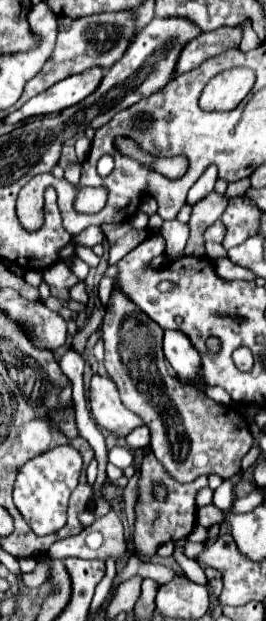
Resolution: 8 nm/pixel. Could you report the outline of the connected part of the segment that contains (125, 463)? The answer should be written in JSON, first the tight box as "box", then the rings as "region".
{"box":[108,446,133,470],"region":[[[116,446],[109,451],[108,461],[123,470],[133,464],[133,456],[129,449]]]}

